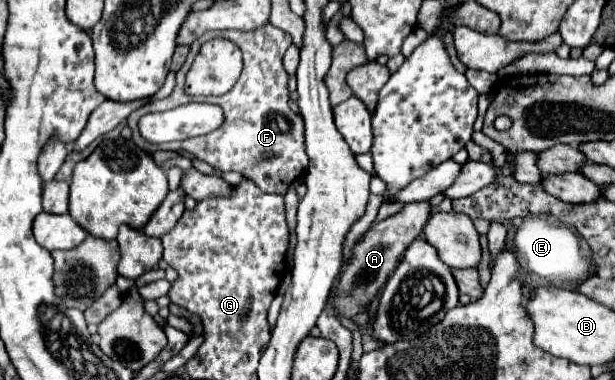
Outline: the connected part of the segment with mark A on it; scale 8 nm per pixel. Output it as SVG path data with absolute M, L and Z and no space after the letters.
M428 200L404 204L404 208L398 214L394 214L394 216L390 216L390 218L374 224L362 236L362 240L354 248L352 262L338 276L338 282L336 282L336 296L334 296L332 302L334 302L334 308L336 308L338 316L352 318L362 306L366 306L370 300L374 300L378 296L378 292L386 284L388 276L396 270L398 258L420 236L424 224L428 222L430 212L432 212L432 206L430 206Z

